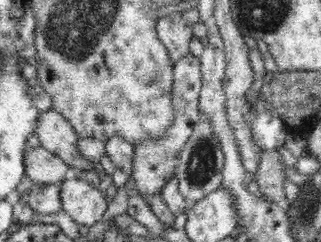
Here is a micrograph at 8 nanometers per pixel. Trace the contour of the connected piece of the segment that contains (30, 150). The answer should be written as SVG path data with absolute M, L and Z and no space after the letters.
M42 146L26 147L23 163L29 180L34 184L60 185L63 180L71 177L71 167Z

